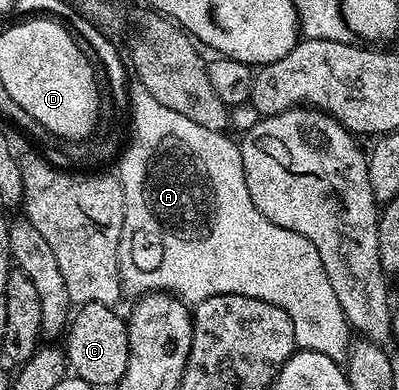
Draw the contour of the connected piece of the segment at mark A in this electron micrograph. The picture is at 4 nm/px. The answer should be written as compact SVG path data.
M135 84L128 93L128 118L134 128L130 137L130 146L123 148L120 160L117 162L116 176L122 182L124 191L124 227L120 235L118 248L118 262L120 263L120 279L122 288L127 294L141 295L143 293L156 293L165 291L179 297L187 303L197 303L208 299L212 295L248 295L252 299L264 299L264 303L272 303L284 311L288 311L288 319L292 319L294 339L298 349L320 351L320 355L328 355L328 359L339 363L345 362L352 348L352 330L346 321L344 311L340 307L340 299L336 299L336 291L332 291L332 283L328 283L328 271L324 271L324 263L320 263L320 251L304 235L296 235L296 231L288 231L272 219L268 219L252 201L248 193L248 183L244 179L244 159L237 140L233 141L226 133L208 131L208 127L200 127L200 123L192 123L185 115L164 107L145 89L142 84Z

